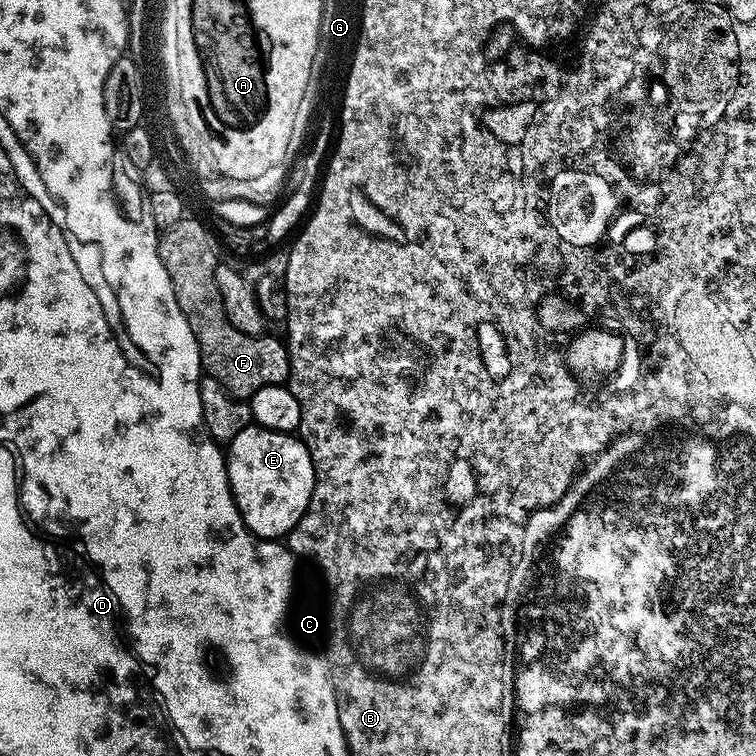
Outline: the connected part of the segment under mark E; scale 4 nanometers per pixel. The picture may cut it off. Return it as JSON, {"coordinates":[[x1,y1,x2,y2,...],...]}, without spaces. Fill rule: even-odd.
{"coordinates":[[249,426,226,445,226,463,232,497,253,536,275,541,287,537,306,514,316,481,314,462,303,440,286,432]]}

